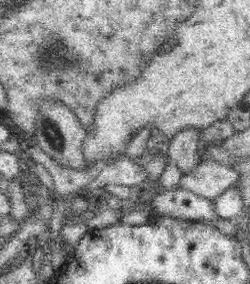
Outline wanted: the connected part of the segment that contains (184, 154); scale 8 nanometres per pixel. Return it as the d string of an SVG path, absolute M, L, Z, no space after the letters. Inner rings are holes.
M200 128L182 129L169 139L166 155L181 170L183 176L192 174L200 163L202 146L199 131Z

